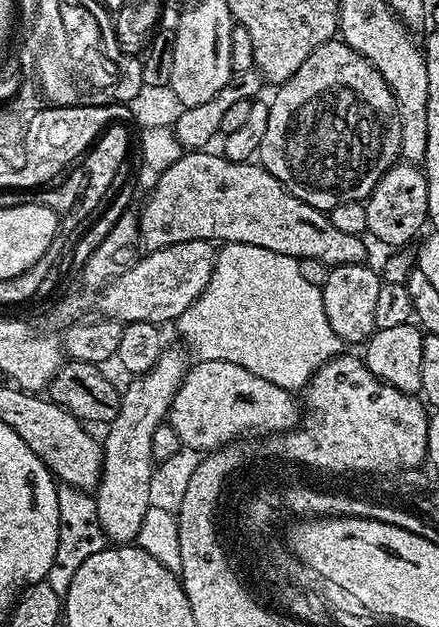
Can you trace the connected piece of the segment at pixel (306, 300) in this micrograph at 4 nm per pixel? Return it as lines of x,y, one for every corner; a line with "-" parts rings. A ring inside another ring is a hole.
223,243
214,257
208,286
176,321
179,334
186,339
185,347
191,353
194,351
198,360
236,362
236,366
244,366
244,370
252,370
252,374
260,374
260,378
268,378
268,382
281,388
305,389
315,370
339,355
344,345
336,330
328,326
321,287
313,284
302,268
293,256
276,254
260,246

